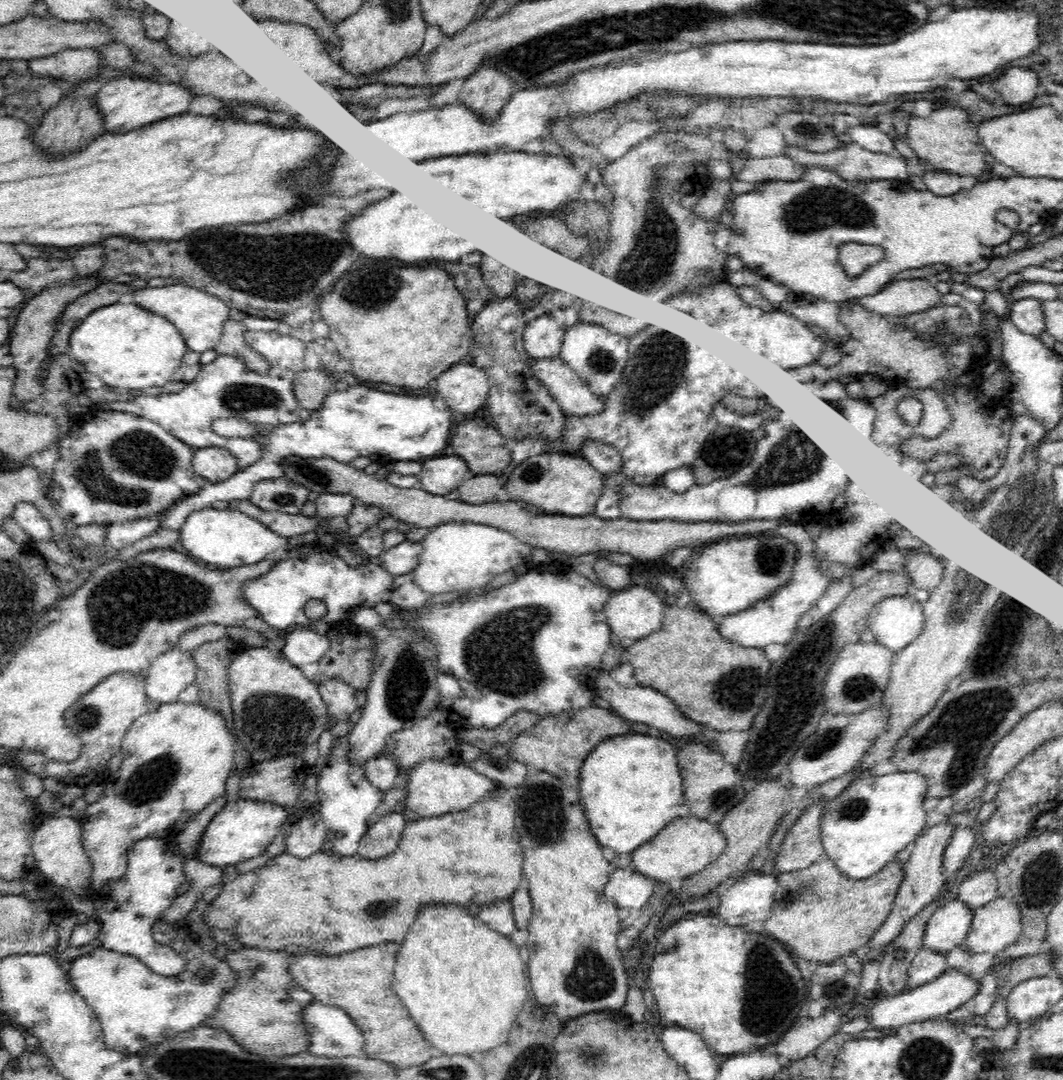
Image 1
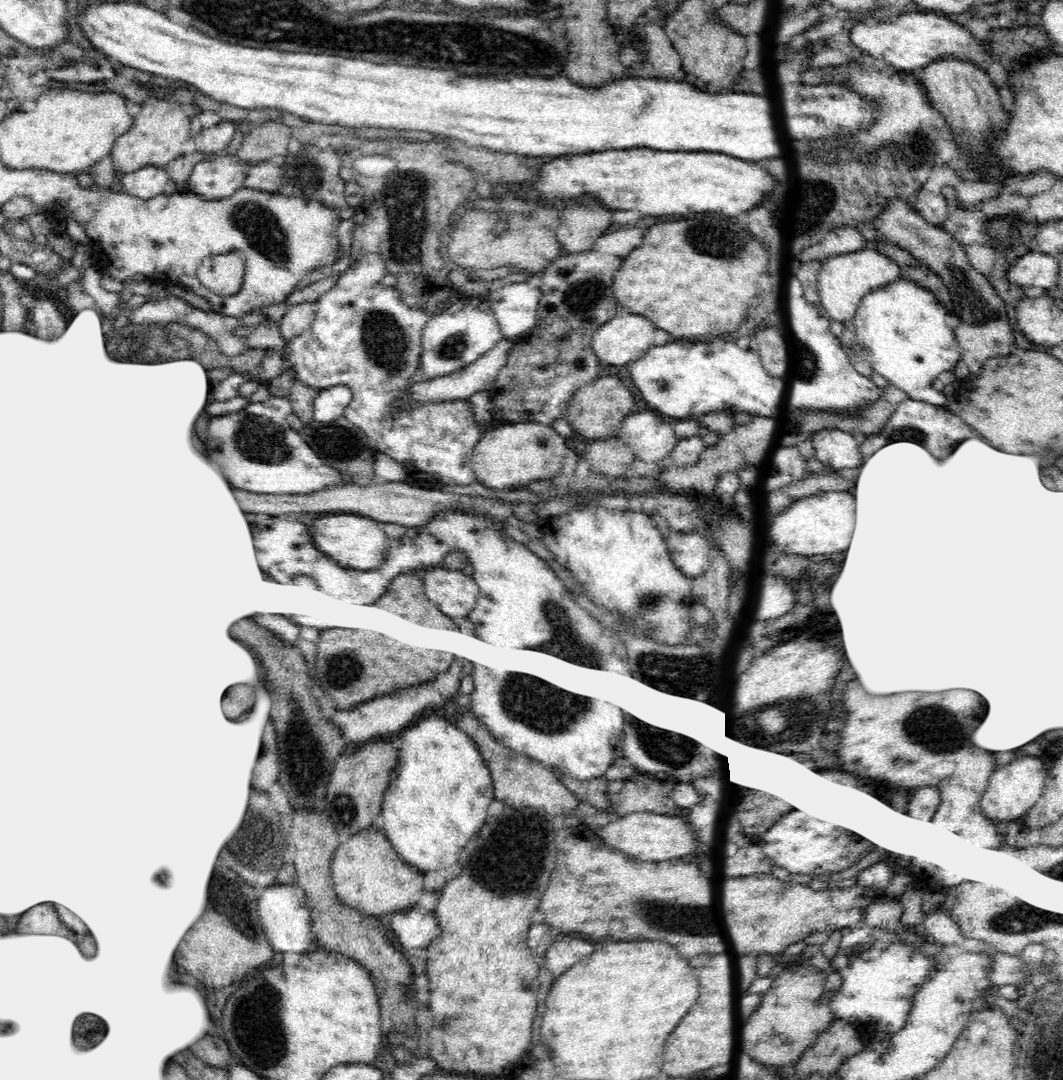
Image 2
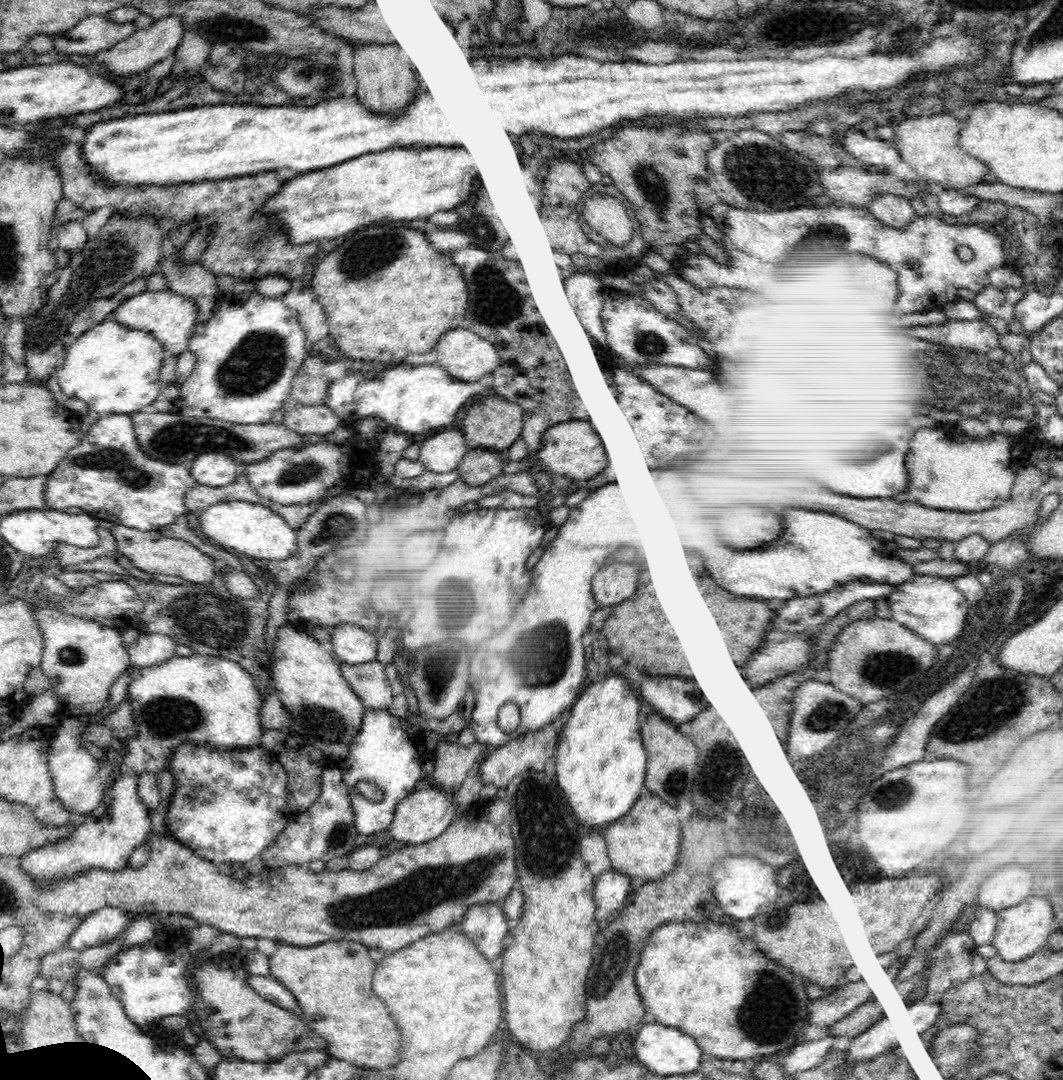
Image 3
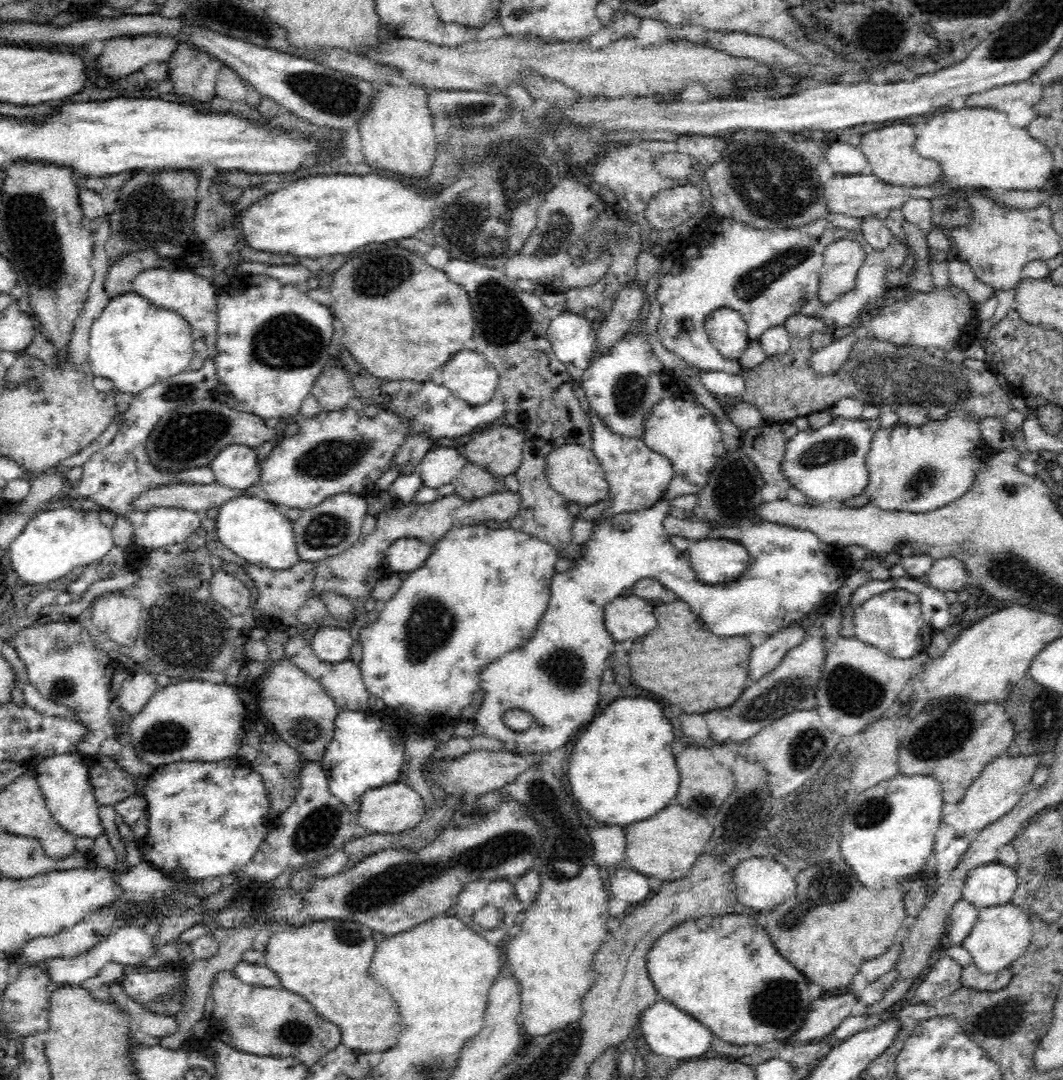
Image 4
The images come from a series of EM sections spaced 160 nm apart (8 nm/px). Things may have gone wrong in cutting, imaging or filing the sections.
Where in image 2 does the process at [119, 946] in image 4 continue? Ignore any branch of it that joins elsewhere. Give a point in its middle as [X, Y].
[937, 926]

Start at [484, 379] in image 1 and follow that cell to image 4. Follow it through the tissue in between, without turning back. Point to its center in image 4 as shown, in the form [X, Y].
[467, 374]

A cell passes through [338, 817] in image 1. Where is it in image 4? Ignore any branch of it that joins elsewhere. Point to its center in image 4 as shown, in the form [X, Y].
[366, 754]

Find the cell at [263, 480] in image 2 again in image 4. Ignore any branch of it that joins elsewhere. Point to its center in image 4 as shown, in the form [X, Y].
[828, 465]

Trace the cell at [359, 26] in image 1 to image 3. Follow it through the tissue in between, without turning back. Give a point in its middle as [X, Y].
[388, 76]

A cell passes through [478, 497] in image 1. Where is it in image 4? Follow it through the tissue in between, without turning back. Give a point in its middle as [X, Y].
[473, 483]

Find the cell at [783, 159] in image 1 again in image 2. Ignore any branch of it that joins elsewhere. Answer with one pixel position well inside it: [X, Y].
[264, 176]

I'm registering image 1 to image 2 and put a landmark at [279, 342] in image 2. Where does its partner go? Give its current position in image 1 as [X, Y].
[789, 328]

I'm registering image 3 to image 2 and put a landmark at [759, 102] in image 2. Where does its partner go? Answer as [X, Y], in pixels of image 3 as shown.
[331, 103]

